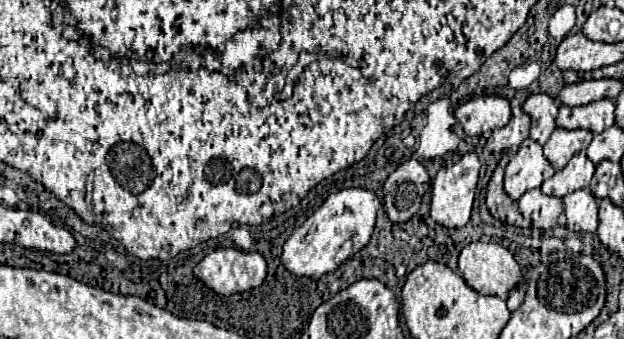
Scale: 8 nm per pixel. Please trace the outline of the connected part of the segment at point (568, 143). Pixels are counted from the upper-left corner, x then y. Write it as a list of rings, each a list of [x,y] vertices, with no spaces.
[[[555,129],[549,141],[543,145],[543,155],[553,169],[563,169],[575,153],[587,149],[591,139],[593,133],[585,129],[573,129],[573,131]]]

